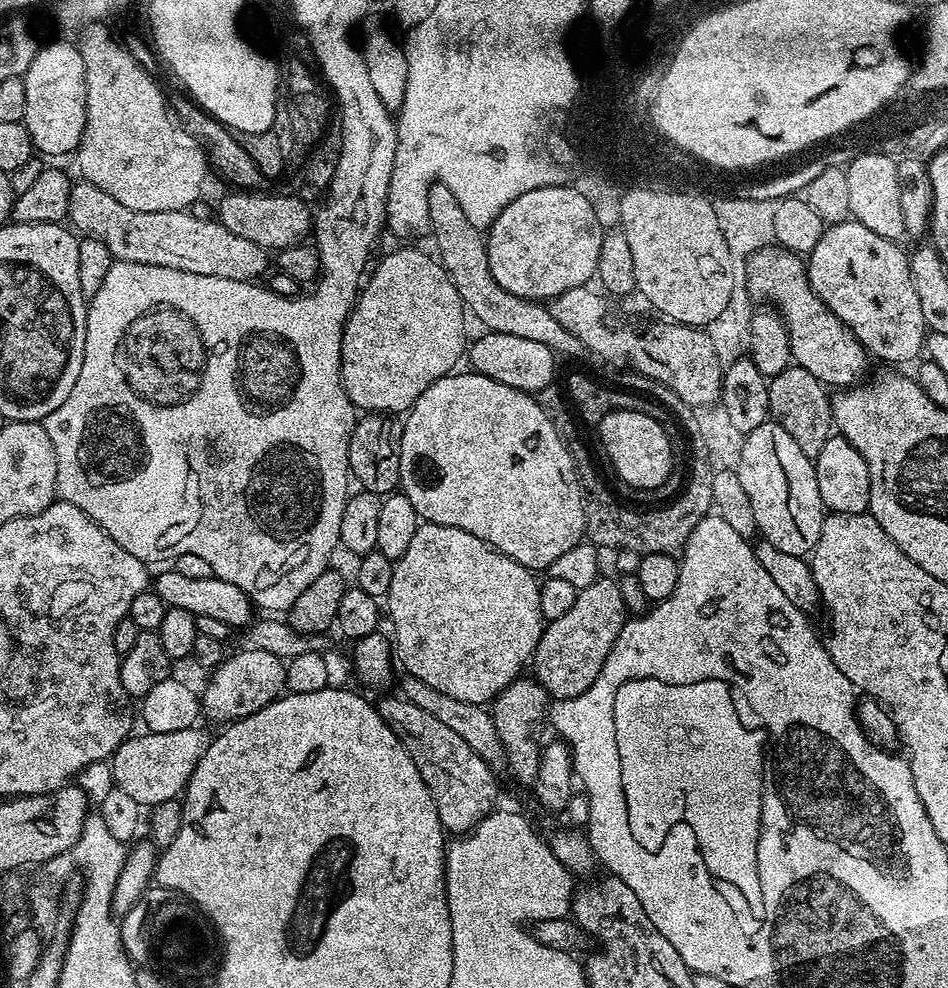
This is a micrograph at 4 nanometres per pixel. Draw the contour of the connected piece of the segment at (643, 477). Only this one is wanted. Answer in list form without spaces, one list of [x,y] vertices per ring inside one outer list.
[[[618,410],[600,417],[600,444],[620,480],[632,488],[660,488],[672,472],[674,445],[666,430],[654,418],[630,410]]]

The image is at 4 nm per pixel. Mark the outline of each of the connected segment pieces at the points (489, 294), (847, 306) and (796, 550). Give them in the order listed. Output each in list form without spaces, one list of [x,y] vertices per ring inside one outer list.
[[[433,183],[428,190],[427,196],[427,214],[428,224],[431,236],[434,236],[438,258],[447,270],[448,276],[454,282],[455,289],[458,290],[460,300],[463,301],[467,311],[483,325],[482,328],[490,332],[500,334],[511,334],[516,338],[533,339],[534,342],[539,342],[554,352],[559,357],[570,356],[578,358],[585,355],[586,349],[578,338],[568,330],[563,329],[561,325],[553,317],[551,317],[548,308],[537,301],[520,299],[508,291],[502,290],[500,286],[493,280],[493,275],[490,274],[488,247],[487,241],[481,232],[481,229],[476,228],[468,218],[465,211],[458,204],[458,200],[450,189],[445,184]]]
[[[851,218],[840,224],[827,225],[818,238],[818,246],[807,253],[806,267],[808,269],[808,281],[810,286],[826,302],[826,306],[862,342],[862,346],[873,357],[885,360],[888,366],[904,366],[917,359],[926,348],[926,329],[922,318],[922,305],[918,302],[918,293],[914,290],[914,282],[908,265],[910,256],[900,249],[901,245],[895,240],[882,238],[882,234],[874,234],[874,230],[866,230],[857,220]]]
[[[769,422],[758,426],[758,430],[747,433],[746,443],[742,446],[741,460],[735,472],[741,479],[747,497],[750,498],[757,533],[786,554],[807,557],[822,534],[826,515],[822,494],[818,494],[818,478],[813,457],[802,454],[798,442],[794,442],[794,438],[790,438],[790,434],[786,434],[780,424]]]

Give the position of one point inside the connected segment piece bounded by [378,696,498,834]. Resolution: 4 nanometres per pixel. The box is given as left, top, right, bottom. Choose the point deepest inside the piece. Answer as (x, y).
(463, 786)

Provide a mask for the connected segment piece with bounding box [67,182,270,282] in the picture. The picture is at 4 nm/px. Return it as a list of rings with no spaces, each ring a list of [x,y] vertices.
[[[87,182],[73,183],[70,194],[70,206],[68,207],[67,219],[72,220],[71,227],[77,233],[84,236],[92,236],[110,250],[110,254],[116,260],[126,262],[138,262],[150,266],[166,266],[189,272],[190,274],[202,274],[203,276],[217,276],[218,278],[230,278],[231,280],[255,281],[256,276],[263,277],[269,271],[269,253],[263,248],[250,242],[247,238],[240,238],[232,234],[219,220],[203,220],[192,215],[191,211],[182,212],[143,212],[142,210],[130,210],[118,202],[118,198],[110,198],[106,190],[98,190],[98,186]]]

